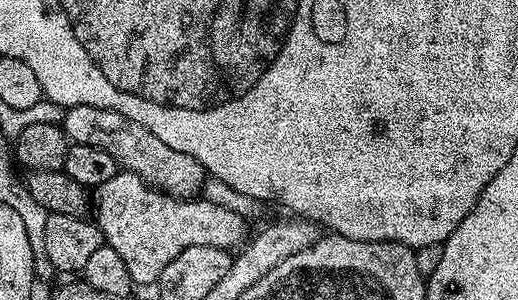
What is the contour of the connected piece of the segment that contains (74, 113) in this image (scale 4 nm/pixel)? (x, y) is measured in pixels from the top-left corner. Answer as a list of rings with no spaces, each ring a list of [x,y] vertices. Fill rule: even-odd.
[[[76,105],[65,108],[60,124],[71,143],[92,145],[92,149],[104,149],[108,157],[117,161],[119,168],[136,173],[148,186],[164,191],[175,199],[192,199],[201,192],[208,176],[206,169],[188,153],[180,153],[164,145],[144,125],[116,113],[112,109],[100,109],[96,105]]]

